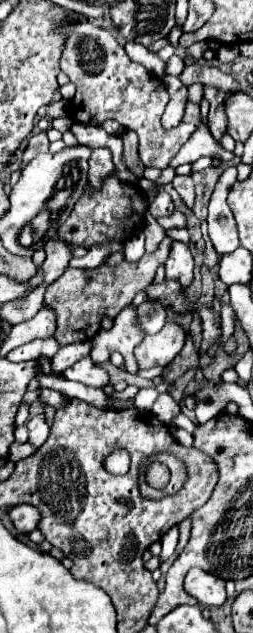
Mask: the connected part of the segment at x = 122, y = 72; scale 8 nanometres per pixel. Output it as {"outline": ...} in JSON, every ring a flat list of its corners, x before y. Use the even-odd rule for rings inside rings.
{"outline":[[88,20,64,26,64,30,68,34,68,42,60,66,62,72,68,74,70,82,78,88,74,100,70,102,70,116,76,122,92,126,100,126,106,120,116,120,122,128,134,130,140,138,138,154,142,164,164,170,168,160,176,156,182,144,200,126,200,108,192,102,186,102,183,120,177,129,164,130,160,118,170,102,164,84,156,76,148,74,144,66,132,62,112,32,98,28]]}

